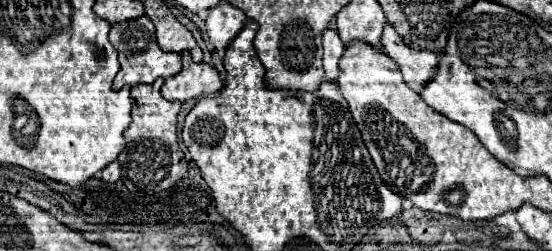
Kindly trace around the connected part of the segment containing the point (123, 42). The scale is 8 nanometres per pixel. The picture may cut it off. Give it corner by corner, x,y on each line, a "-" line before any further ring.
148,16
130,20
130,22
112,24
110,42
118,50
118,60
120,60
120,72
114,80
114,90
120,90
122,86
154,84
158,78
170,78
170,76
174,76
182,70
180,54
166,54
158,48
156,34
154,34
154,24

